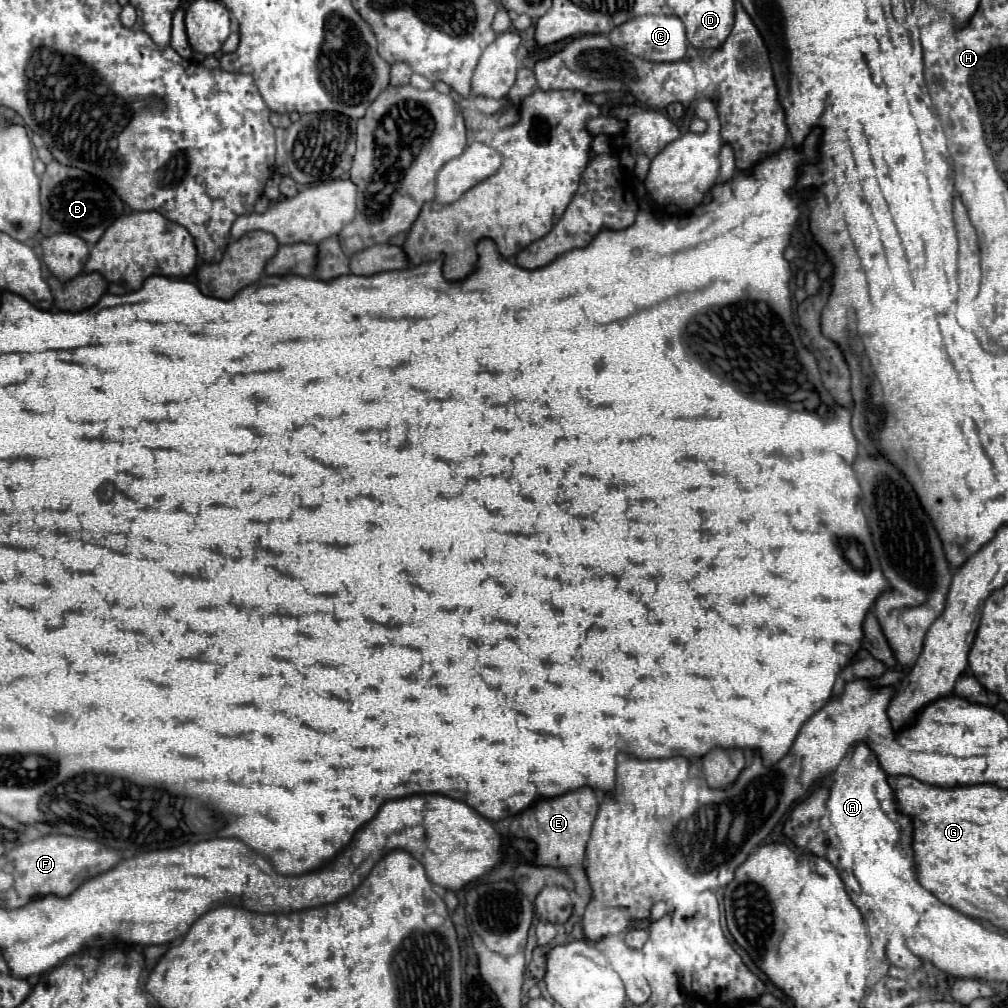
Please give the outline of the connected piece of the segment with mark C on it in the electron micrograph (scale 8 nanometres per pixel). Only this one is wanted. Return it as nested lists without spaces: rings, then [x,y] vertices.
[[[642,15],[642,17],[634,17],[626,23],[622,23],[620,27],[616,27],[608,39],[636,55],[636,57],[642,57],[642,59],[648,59],[648,61],[680,61],[684,55],[686,55],[686,47],[688,47],[688,41],[686,41],[686,31],[684,31],[684,23],[676,17],[676,15]]]

